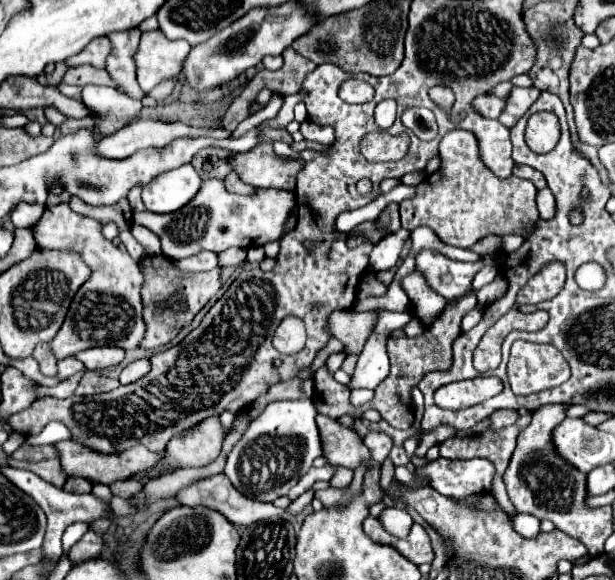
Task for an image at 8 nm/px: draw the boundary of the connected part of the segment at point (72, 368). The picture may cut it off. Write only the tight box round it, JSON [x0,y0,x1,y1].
[56,356,84,380]

